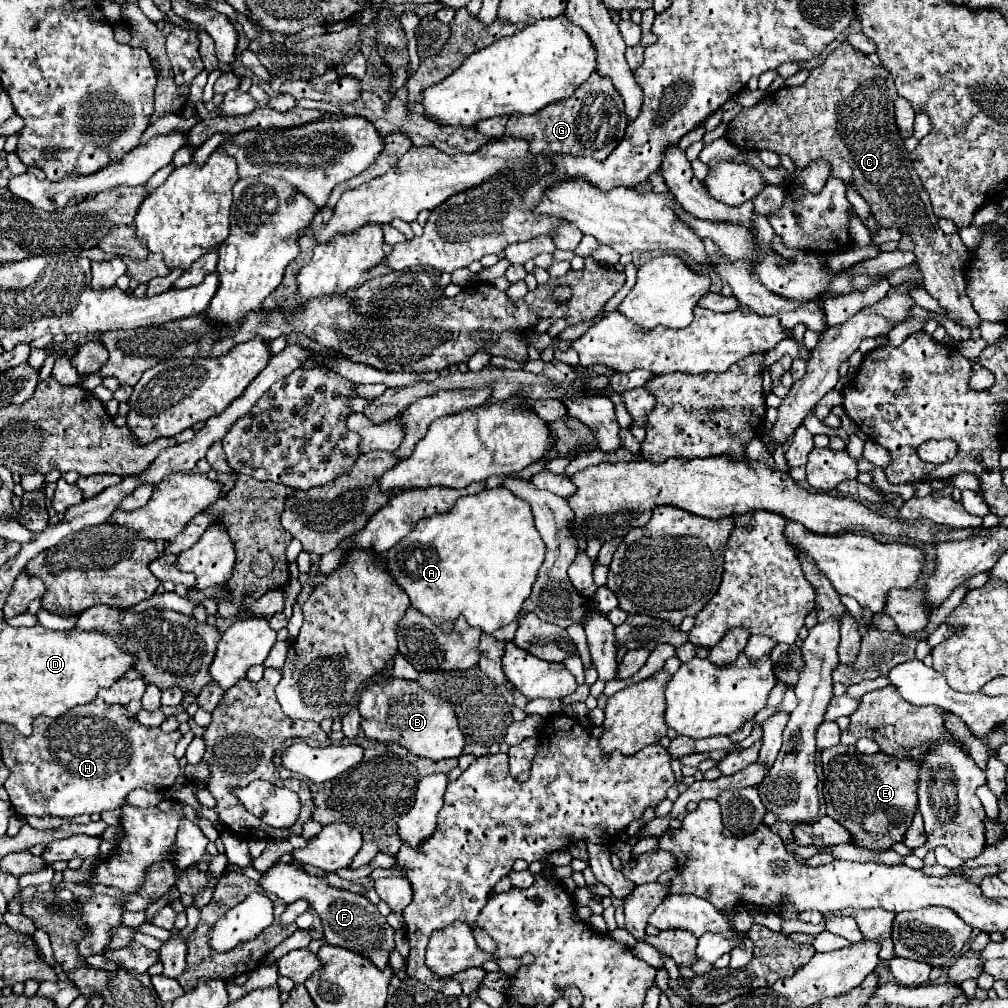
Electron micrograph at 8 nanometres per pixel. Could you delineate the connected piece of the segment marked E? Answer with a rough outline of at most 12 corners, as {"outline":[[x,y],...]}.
{"outline":[[821,752],[827,816],[885,852],[917,812],[919,762]]}

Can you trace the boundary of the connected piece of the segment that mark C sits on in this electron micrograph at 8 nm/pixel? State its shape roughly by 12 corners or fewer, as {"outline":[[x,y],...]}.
{"outline":[[843,42],[729,122],[739,150],[825,158],[925,290],[973,330],[971,262],[937,228],[895,128],[891,74]]}

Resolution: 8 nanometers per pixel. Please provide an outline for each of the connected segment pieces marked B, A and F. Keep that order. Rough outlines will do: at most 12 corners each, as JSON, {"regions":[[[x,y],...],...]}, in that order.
{"regions":[[[417,682],[367,684],[367,738],[437,760],[459,758],[465,734],[451,700]],[[497,486],[419,520],[387,554],[451,630],[517,618],[547,548]],[[277,862],[259,886],[299,898],[327,944],[385,968],[395,932],[365,896],[333,888],[301,864]]]}

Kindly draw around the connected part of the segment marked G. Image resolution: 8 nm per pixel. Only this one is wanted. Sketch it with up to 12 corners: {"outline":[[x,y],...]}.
{"outline":[[595,74],[575,96],[515,114],[505,134],[535,156],[605,160],[627,114]]}

